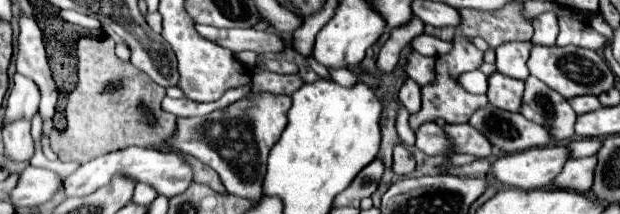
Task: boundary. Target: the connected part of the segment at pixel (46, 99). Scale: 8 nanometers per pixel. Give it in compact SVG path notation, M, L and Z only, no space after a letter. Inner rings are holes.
M30 17L20 19L20 35L18 35L18 57L16 57L16 69L20 75L32 79L40 89L40 117L42 121L48 121L54 117L54 107L58 99L58 89L52 79L52 71L48 67L42 31L38 23Z

